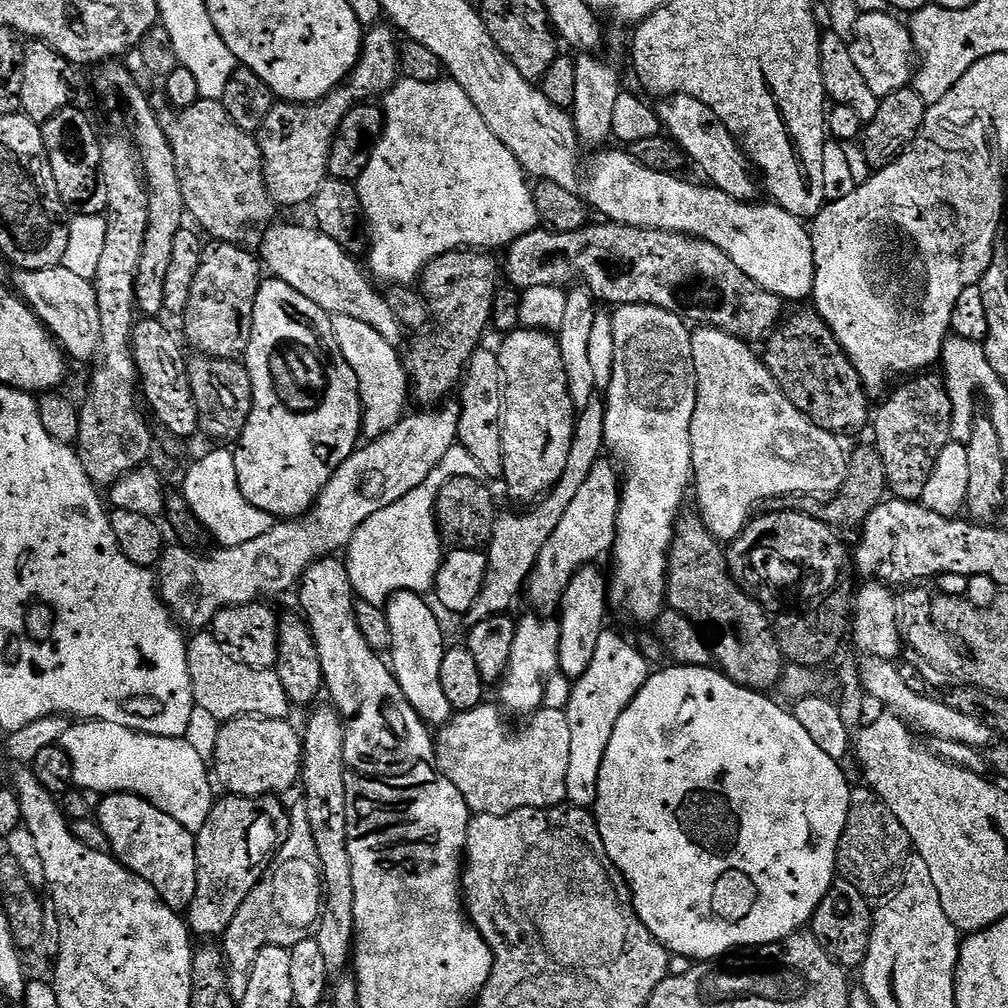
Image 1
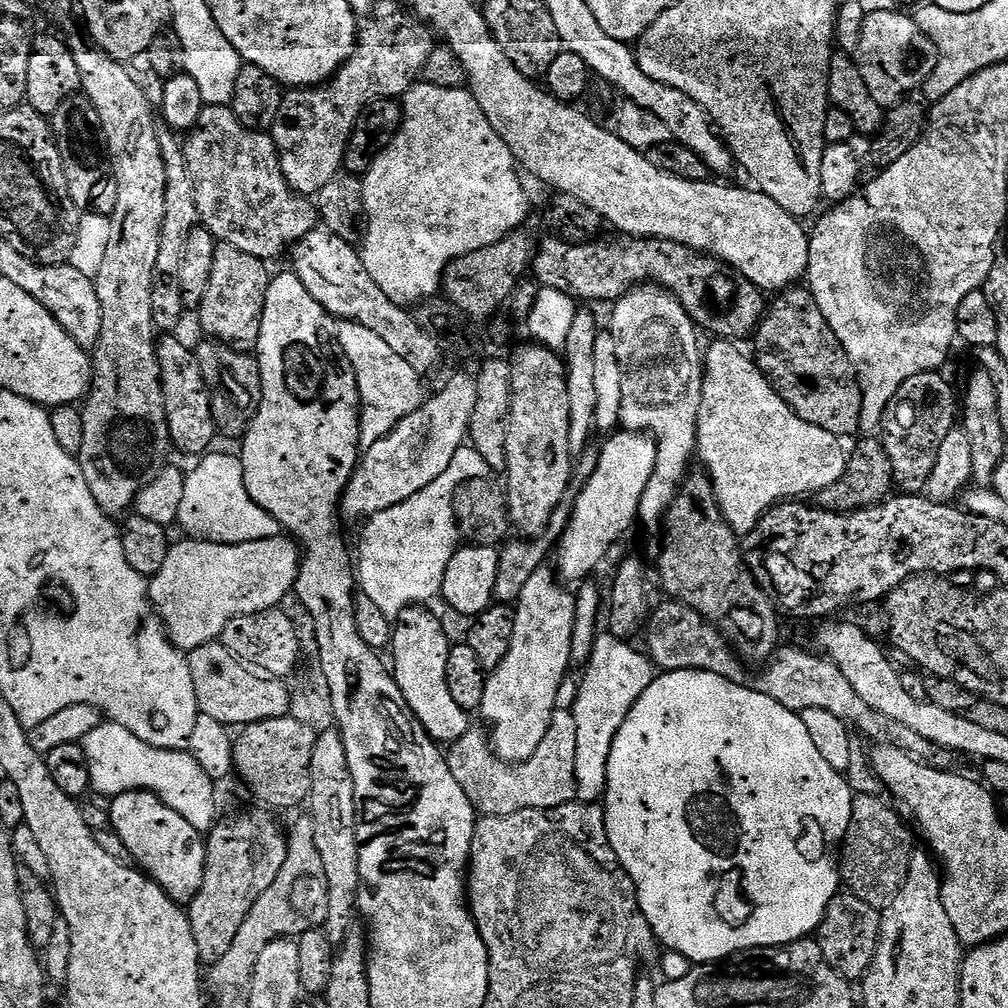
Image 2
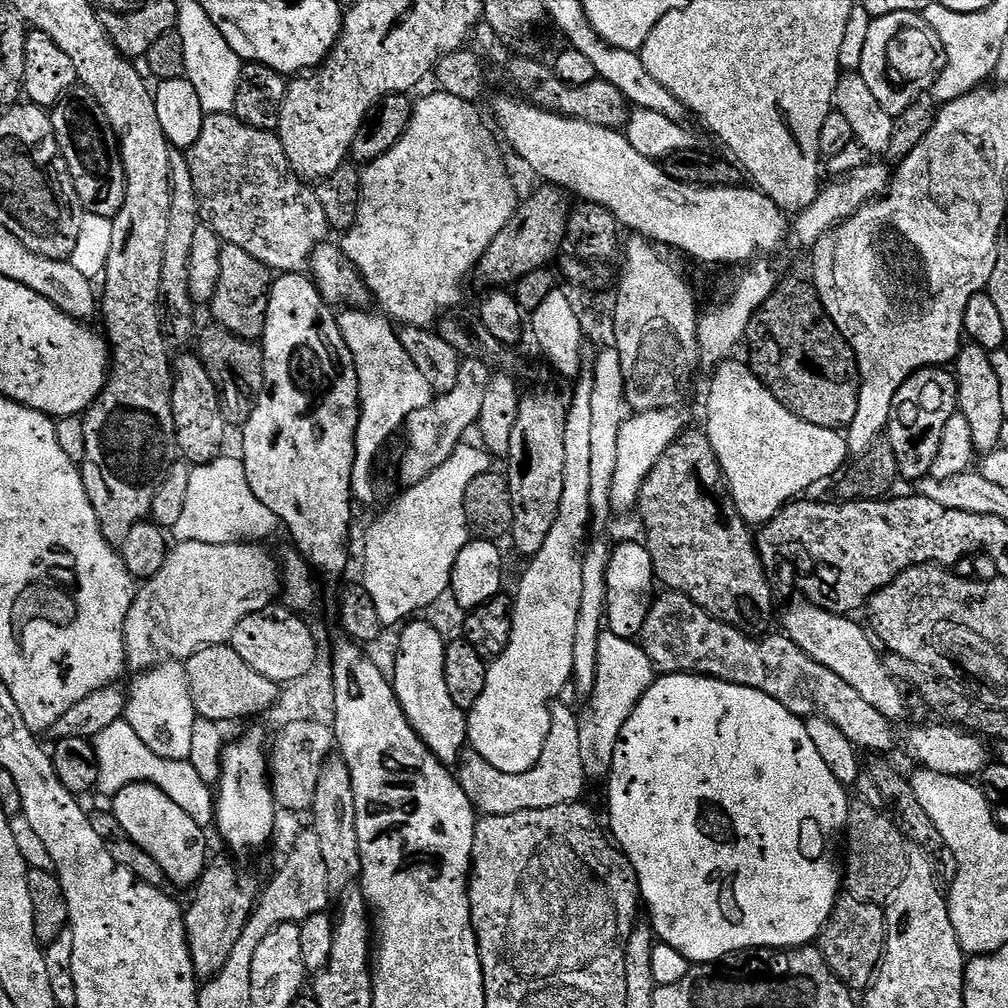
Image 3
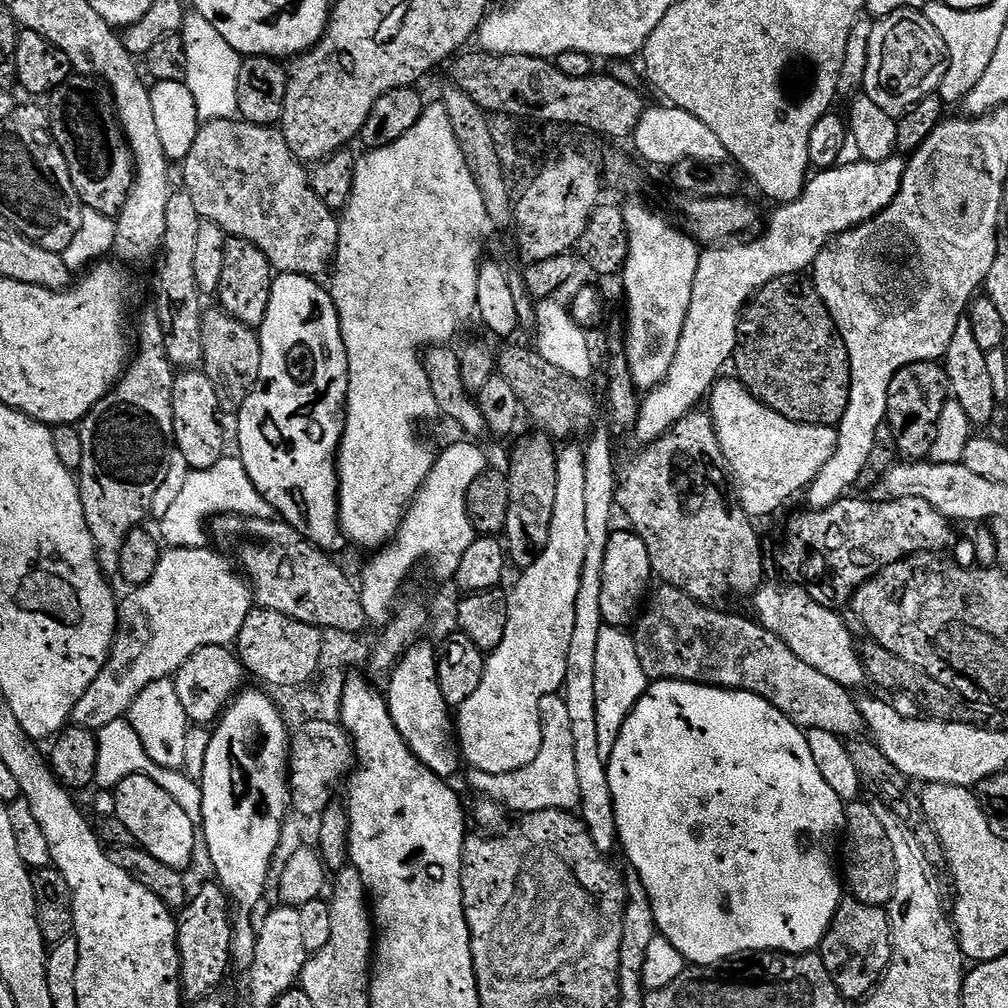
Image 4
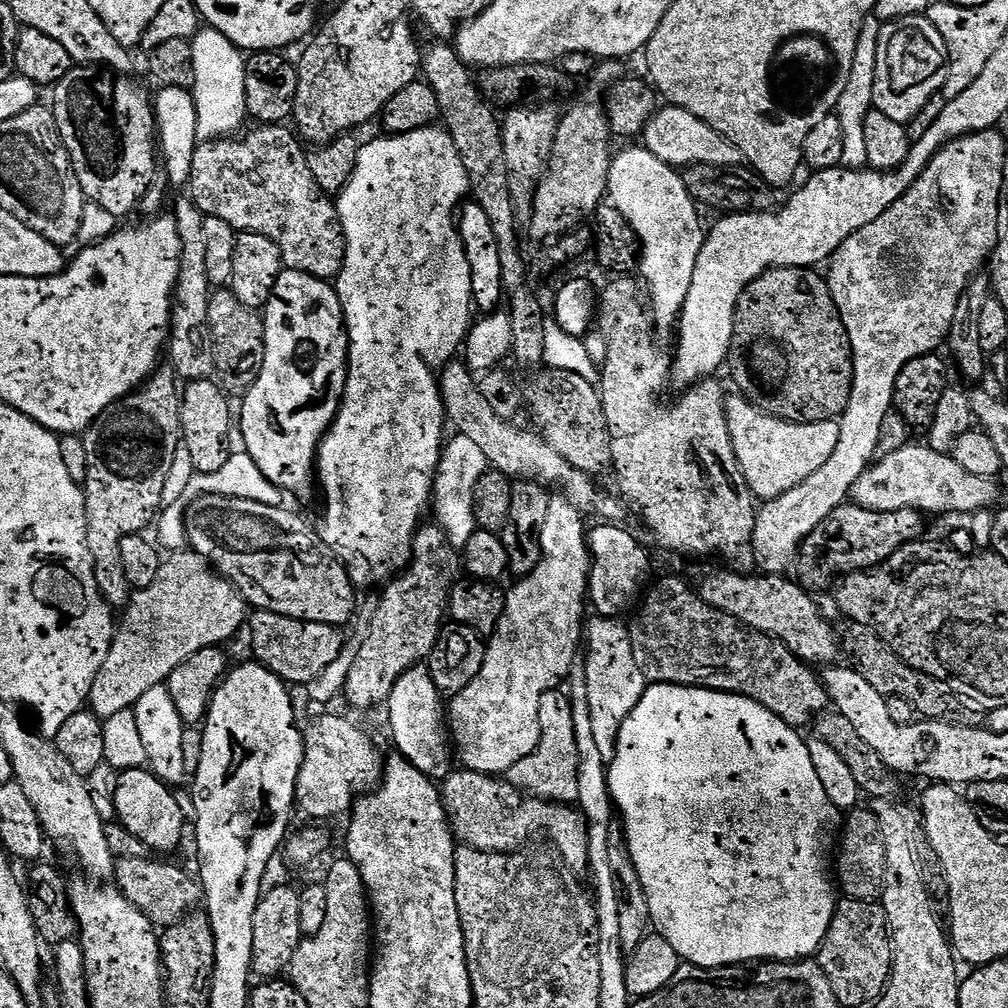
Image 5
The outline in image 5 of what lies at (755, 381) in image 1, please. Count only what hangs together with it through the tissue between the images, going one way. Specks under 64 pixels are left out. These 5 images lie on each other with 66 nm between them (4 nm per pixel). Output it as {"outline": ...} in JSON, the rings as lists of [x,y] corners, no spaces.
{"outline":[[[739,394],[725,399],[724,410],[736,461],[753,497],[760,502],[778,498],[786,494],[786,490],[794,490],[794,486],[806,482],[814,470],[822,470],[822,466],[826,466],[830,454],[834,454],[834,446],[838,446],[840,425],[835,420],[792,424],[766,415]]]}

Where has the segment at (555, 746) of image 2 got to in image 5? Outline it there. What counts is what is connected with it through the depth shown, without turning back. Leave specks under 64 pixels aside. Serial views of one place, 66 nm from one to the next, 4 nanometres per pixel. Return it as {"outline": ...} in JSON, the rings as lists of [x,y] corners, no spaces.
{"outline":[[[553,690],[542,701],[542,731],[538,746],[506,773],[507,783],[538,800],[572,806],[578,798],[578,742],[574,742],[572,703],[563,691]]]}

